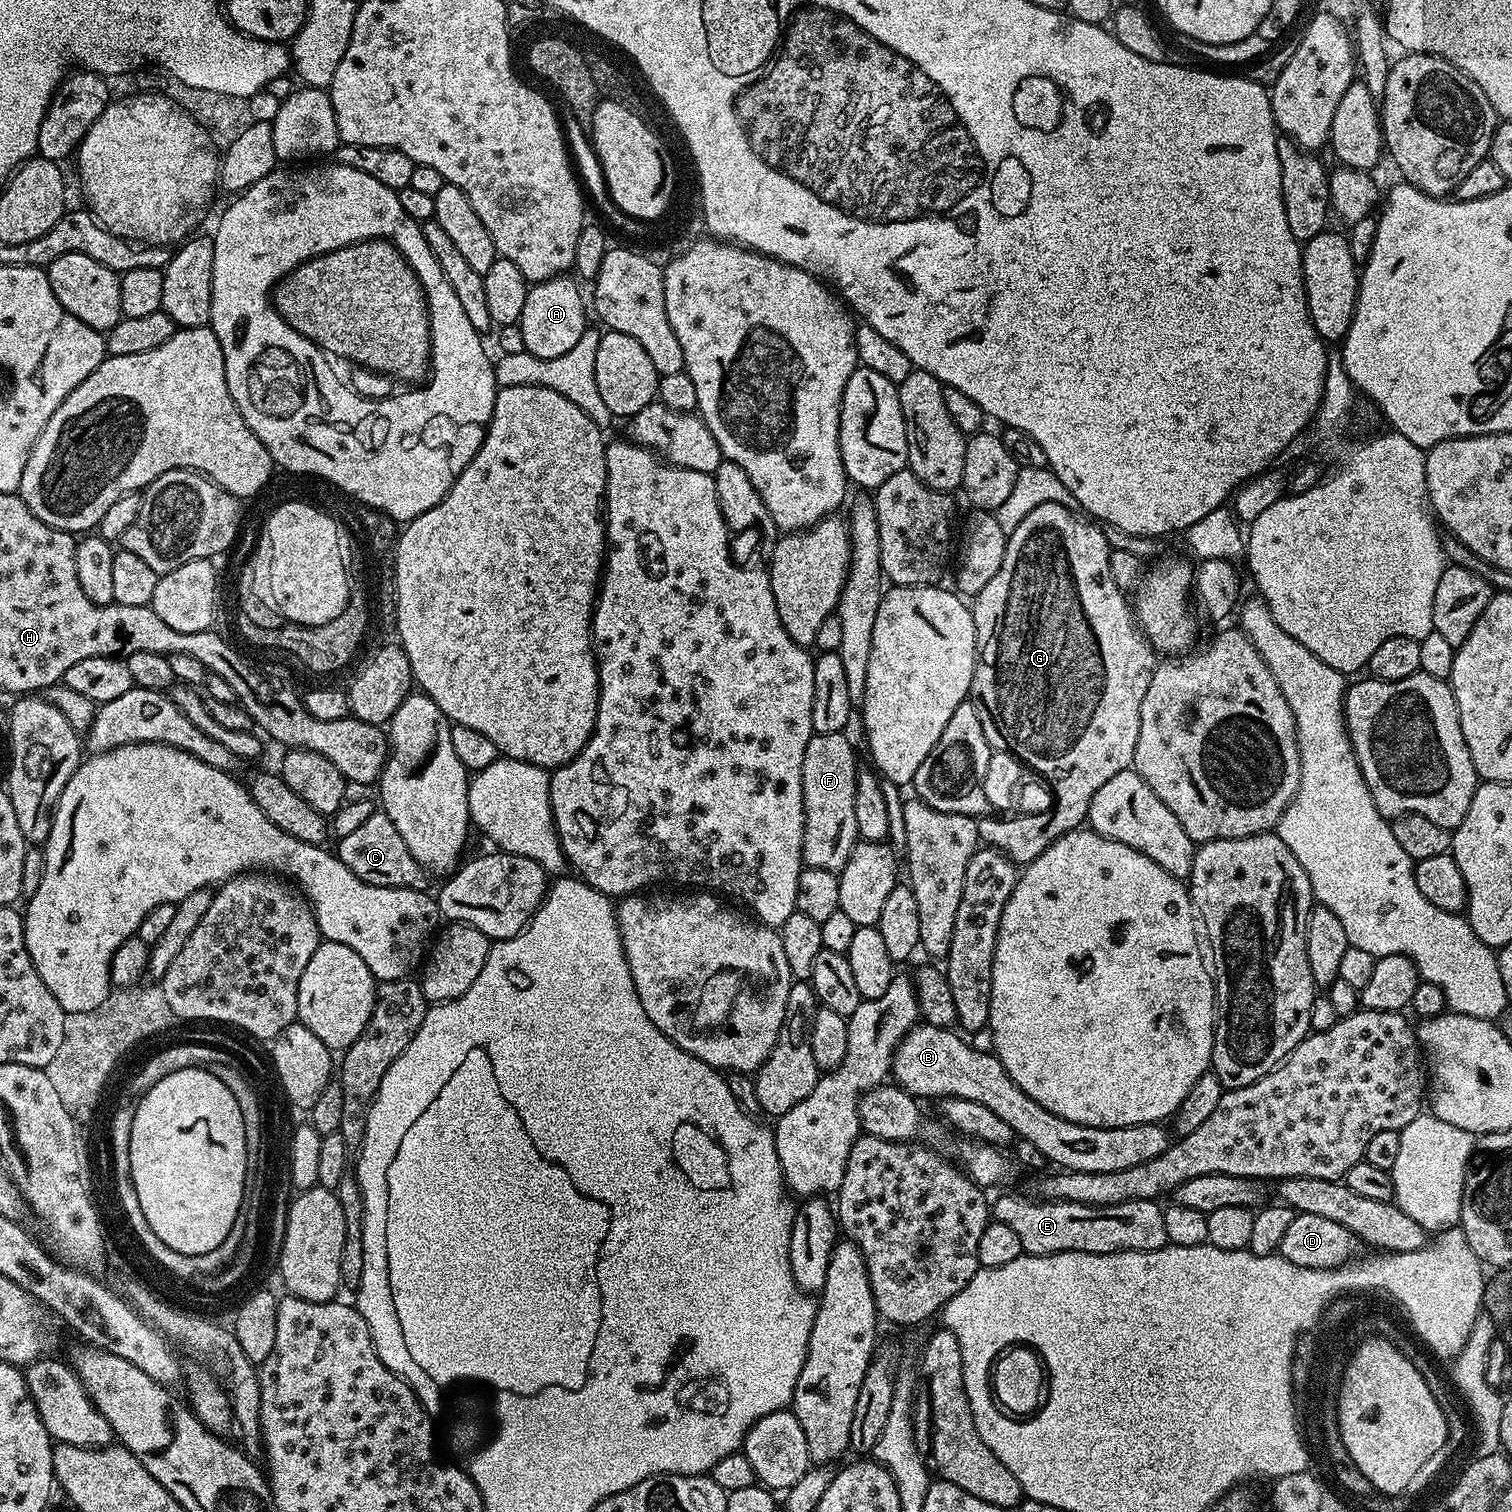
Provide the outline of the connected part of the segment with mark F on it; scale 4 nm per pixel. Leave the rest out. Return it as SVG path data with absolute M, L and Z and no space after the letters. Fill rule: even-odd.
M844 732L814 734L802 760L802 798L804 799L804 863L839 873L858 842L854 822L856 752Z

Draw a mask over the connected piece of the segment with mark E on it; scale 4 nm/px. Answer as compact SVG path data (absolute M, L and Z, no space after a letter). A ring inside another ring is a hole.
M1000 1196L990 1204L991 1219L1015 1230L1029 1256L1049 1256L1059 1252L1149 1252L1169 1243L1164 1208L1156 1200L1127 1200L1114 1206L1094 1206L1033 1199L1019 1200L1016 1196Z

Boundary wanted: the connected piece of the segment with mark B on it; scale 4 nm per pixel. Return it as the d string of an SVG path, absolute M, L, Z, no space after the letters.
M923 1022L917 1023L915 1028L911 1028L905 1034L904 1041L896 1047L896 1052L892 1056L891 1079L899 1084L904 1091L917 1098L953 1096L954 1098L966 1098L970 1102L978 1102L982 1106L987 1106L989 1110L994 1110L994 1114L998 1114L998 1118L1002 1118L1002 1122L1006 1122L1006 1126L1010 1126L1010 1130L1019 1139L1029 1141L1046 1156L1049 1165L1055 1166L1057 1164L1055 1167L1060 1170L1069 1172L1130 1170L1130 1166L1150 1162L1168 1149L1170 1132L1163 1123L1095 1128L1094 1126L1082 1126L1078 1122L1066 1122L1066 1118L1058 1118L1058 1114L1050 1114L1050 1110L1046 1110L1046 1106L1038 1106L1038 1102L1034 1102L1034 1098L1030 1098L1030 1094L1026 1094L1016 1085L1014 1078L1010 1078L1010 1074L1006 1074L1002 1062L996 1055L991 1051L979 1052L978 1049L971 1048L963 1038L965 1039L959 1031L952 1028L939 1028Z

